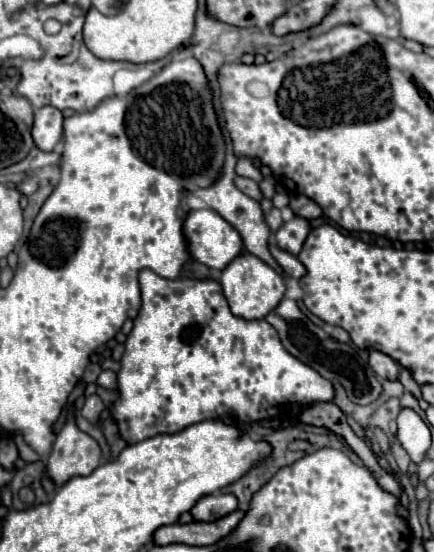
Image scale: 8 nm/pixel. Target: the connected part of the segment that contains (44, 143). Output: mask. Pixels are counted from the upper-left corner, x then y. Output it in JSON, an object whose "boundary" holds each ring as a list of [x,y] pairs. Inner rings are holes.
{"boundary":[[[42,107],[34,115],[32,137],[38,149],[54,151],[54,145],[62,137],[62,113],[56,107]]]}

